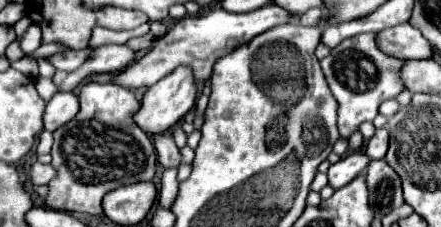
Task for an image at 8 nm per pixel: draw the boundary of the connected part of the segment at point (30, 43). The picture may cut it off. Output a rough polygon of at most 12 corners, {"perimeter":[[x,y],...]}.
{"perimeter":[[37,23],[21,37],[21,49],[29,55],[41,45]]}

